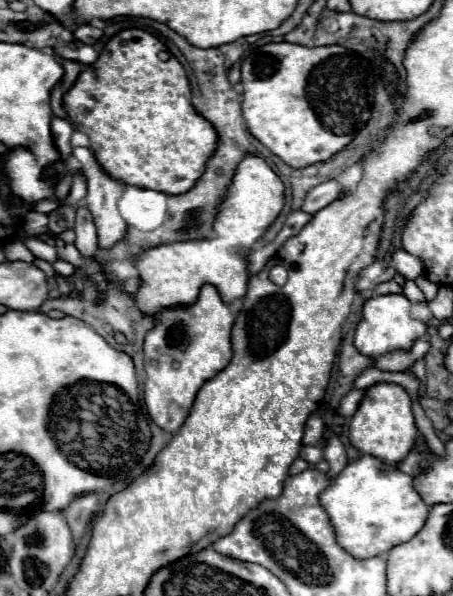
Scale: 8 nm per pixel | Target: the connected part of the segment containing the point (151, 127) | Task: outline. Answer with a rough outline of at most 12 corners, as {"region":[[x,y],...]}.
{"region":[[139,27],[105,43],[63,107],[101,167],[185,193],[213,125]]}

